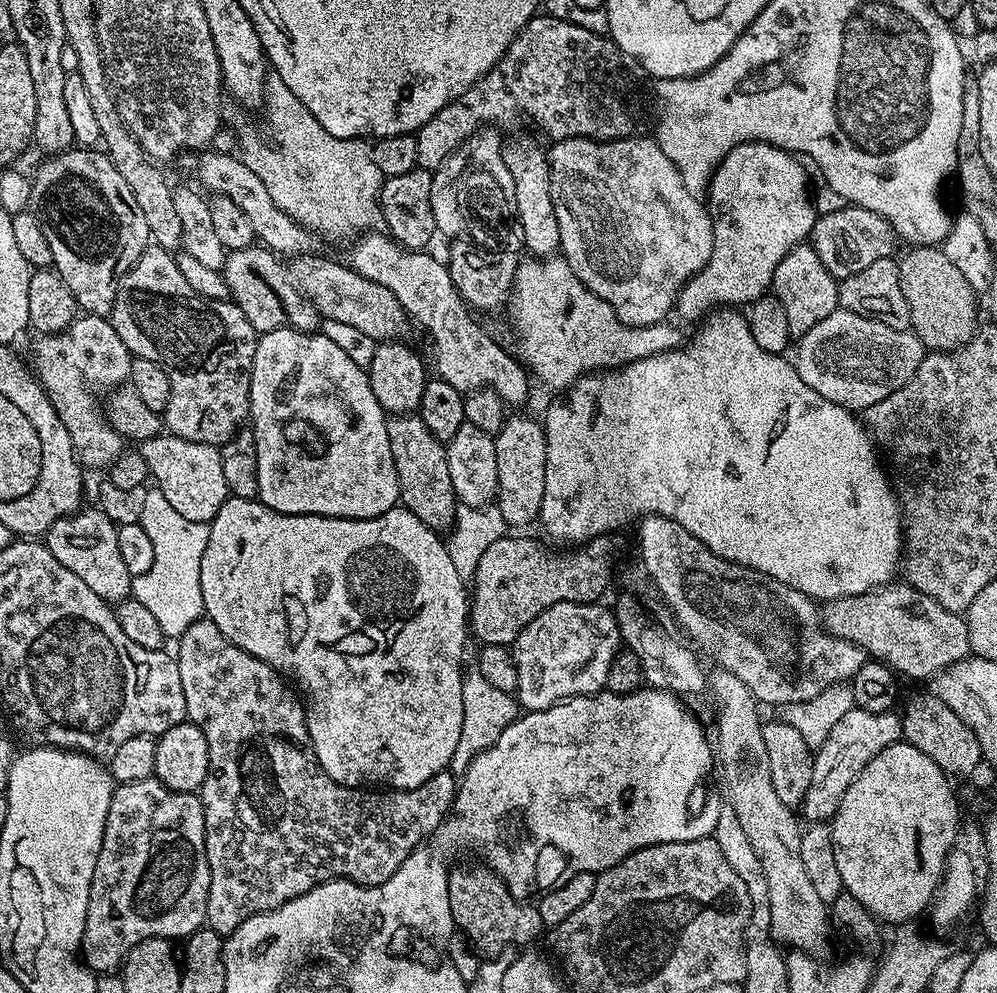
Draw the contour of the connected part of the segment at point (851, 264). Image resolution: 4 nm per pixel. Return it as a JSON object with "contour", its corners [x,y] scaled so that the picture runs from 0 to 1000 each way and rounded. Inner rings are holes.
{"contour":[[[848,207],[845,211],[837,211],[837,216],[821,216],[818,219],[812,239],[814,251],[824,262],[824,268],[832,272],[840,284],[853,280],[853,276],[861,276],[861,272],[869,272],[869,268],[881,264],[881,260],[889,260],[898,255],[901,239],[899,234],[885,220],[885,216],[877,216],[877,211]]]}

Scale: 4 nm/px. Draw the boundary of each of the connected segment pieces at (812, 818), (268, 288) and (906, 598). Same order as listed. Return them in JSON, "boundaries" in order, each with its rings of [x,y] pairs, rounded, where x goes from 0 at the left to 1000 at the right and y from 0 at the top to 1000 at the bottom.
{"boundaries":[[[[856,712],[851,718],[847,719],[837,733],[834,735],[831,742],[824,748],[824,751],[817,754],[816,760],[816,779],[812,783],[812,796],[808,796],[808,804],[804,811],[805,825],[810,828],[830,828],[834,827],[835,821],[841,816],[841,812],[845,808],[845,800],[849,800],[849,796],[853,792],[853,788],[857,788],[857,783],[861,783],[861,779],[871,770],[873,763],[877,763],[881,759],[885,759],[885,755],[894,749],[904,748],[907,739],[906,724],[898,716],[886,717],[885,719],[873,719],[873,715],[865,715]]],[[[254,248],[229,254],[225,259],[224,276],[229,297],[247,316],[257,335],[276,330],[297,330],[301,334],[315,334],[322,329],[321,313],[297,289],[297,283],[286,263],[272,250]]],[[[896,586],[869,598],[831,604],[825,609],[824,623],[832,639],[853,647],[864,658],[872,657],[874,664],[915,685],[930,686],[973,657],[970,623],[964,617],[949,614],[910,586]]]]}

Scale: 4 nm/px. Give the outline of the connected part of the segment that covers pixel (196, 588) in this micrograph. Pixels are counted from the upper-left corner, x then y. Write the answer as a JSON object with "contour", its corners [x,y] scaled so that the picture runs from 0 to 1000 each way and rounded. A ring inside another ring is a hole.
{"contour":[[[155,489],[148,491],[139,528],[150,542],[153,566],[150,574],[141,580],[132,581],[131,603],[142,606],[142,610],[154,618],[165,641],[180,642],[195,625],[206,619],[201,575],[211,534],[208,528],[183,522],[183,518],[179,518],[179,514],[166,506],[166,497],[162,497],[162,493]]]}

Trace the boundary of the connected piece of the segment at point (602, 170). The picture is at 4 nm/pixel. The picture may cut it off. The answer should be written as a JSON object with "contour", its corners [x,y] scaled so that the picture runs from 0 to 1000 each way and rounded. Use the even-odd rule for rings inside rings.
{"contour":[[[631,135],[625,141],[589,141],[583,137],[577,137],[571,141],[560,141],[553,146],[552,164],[554,167],[554,198],[556,199],[556,216],[560,220],[560,232],[562,233],[561,253],[565,261],[570,263],[570,267],[576,272],[576,276],[585,284],[592,293],[600,296],[620,316],[624,324],[632,328],[652,328],[661,326],[671,321],[672,315],[677,311],[680,296],[686,292],[690,286],[690,281],[698,278],[712,264],[712,252],[716,252],[716,232],[714,231],[714,221],[710,215],[706,201],[696,199],[692,191],[684,183],[680,171],[664,155],[662,146],[657,140],[646,137]]]}

